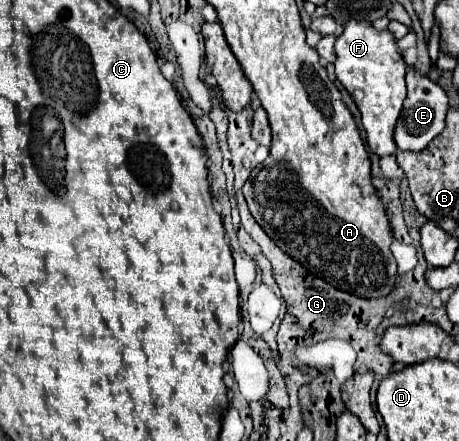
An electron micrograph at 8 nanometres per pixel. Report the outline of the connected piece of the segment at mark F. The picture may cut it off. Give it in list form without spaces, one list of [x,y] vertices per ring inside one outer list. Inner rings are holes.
[[[351,20],[345,22],[343,34],[335,42],[335,52],[337,52],[337,62],[335,62],[337,80],[353,96],[361,112],[369,148],[377,156],[393,154],[397,150],[393,142],[393,130],[399,118],[399,110],[403,108],[405,72],[407,72],[407,66],[403,62],[401,52],[397,50],[393,34],[389,30],[379,32],[367,22]]]

